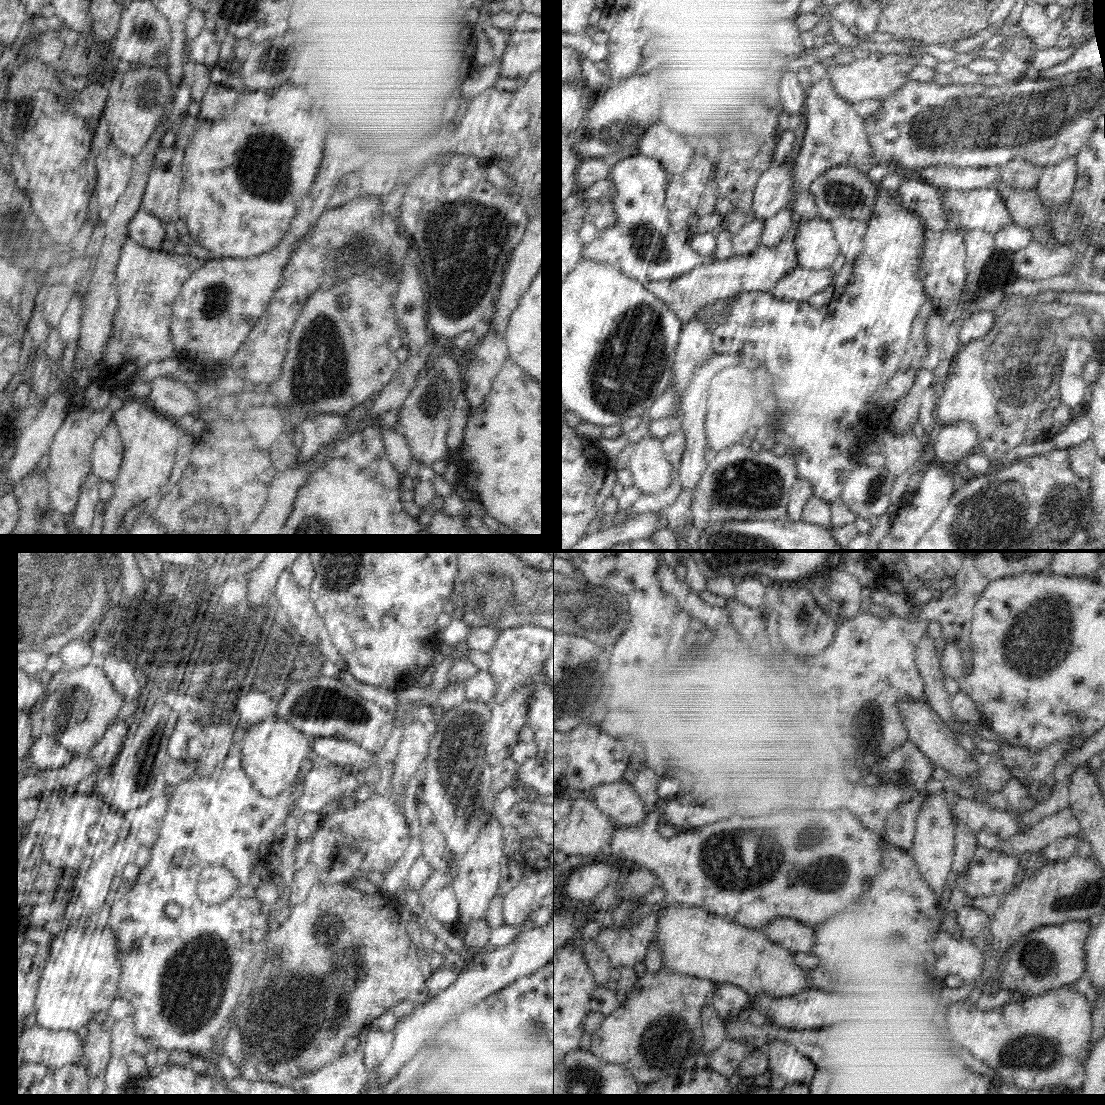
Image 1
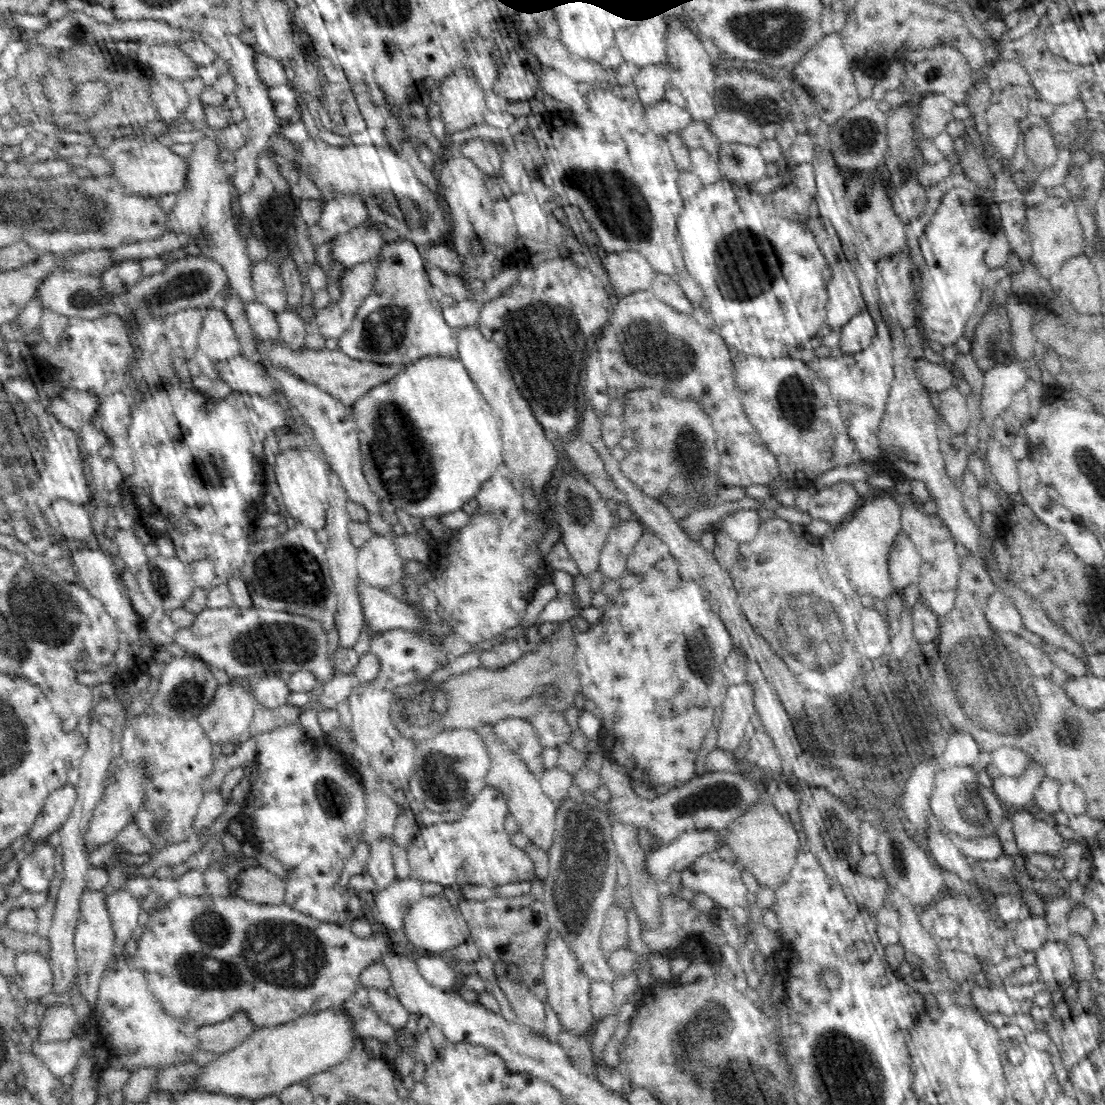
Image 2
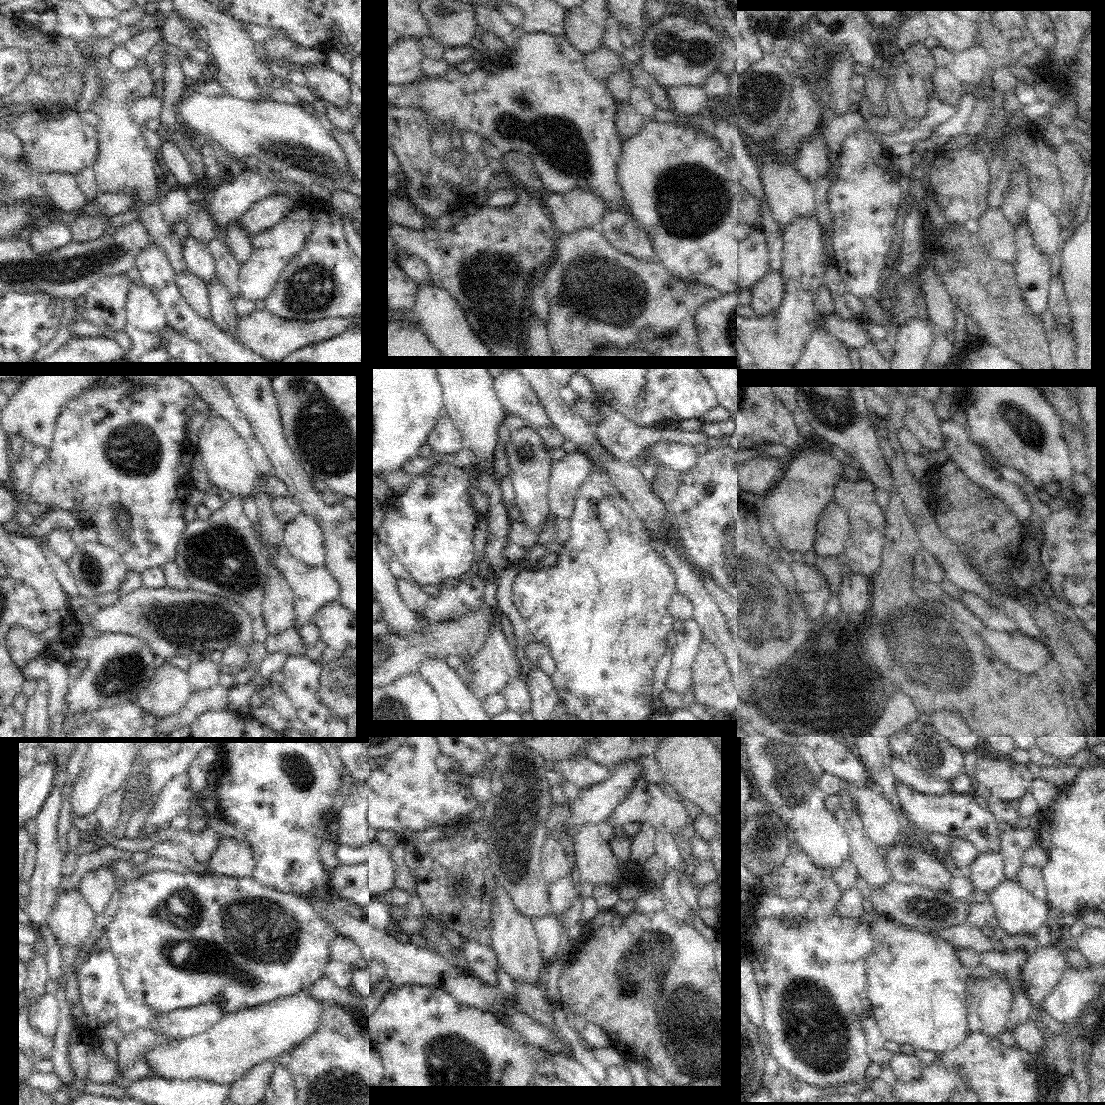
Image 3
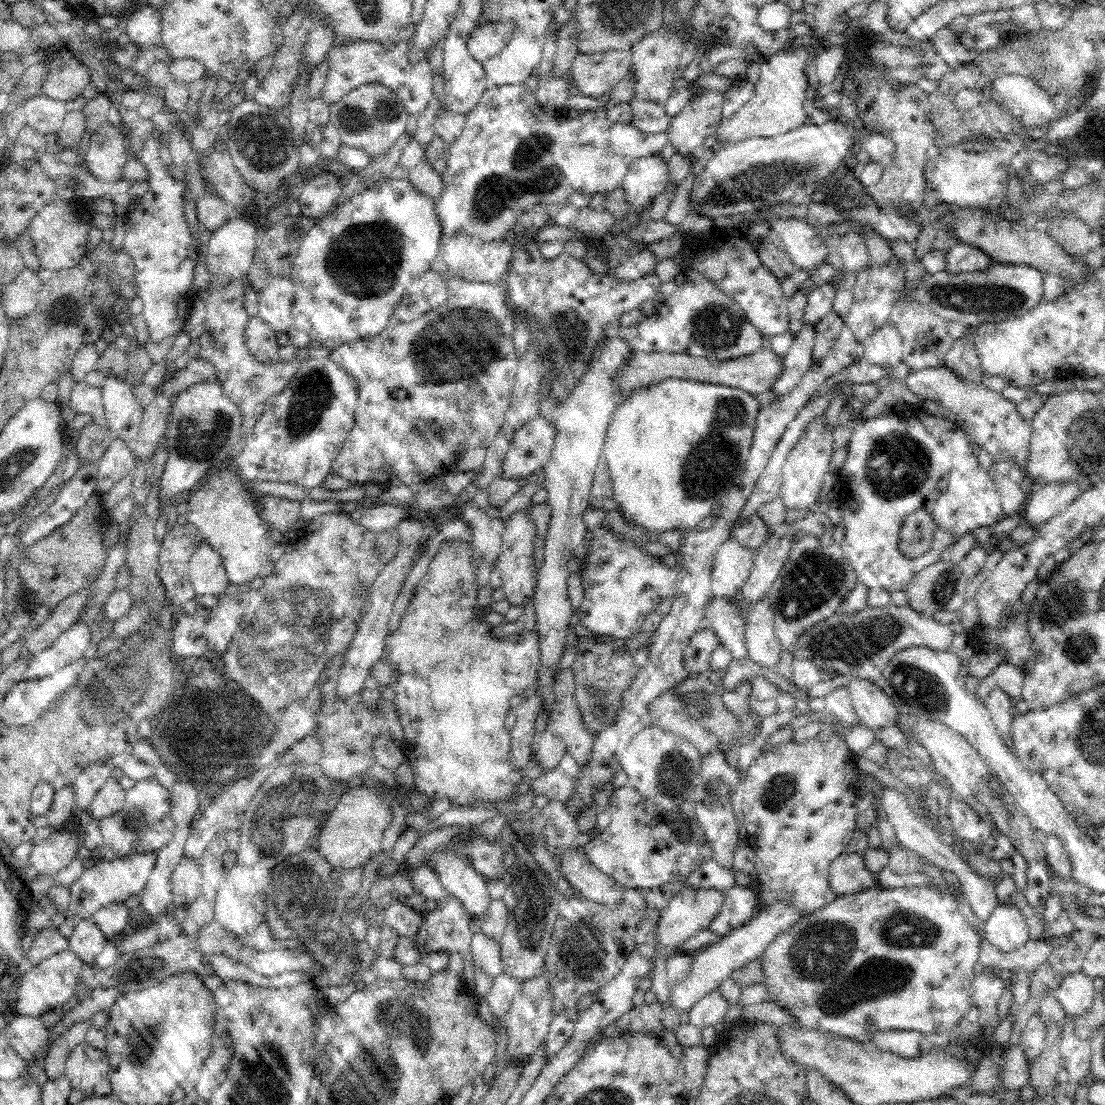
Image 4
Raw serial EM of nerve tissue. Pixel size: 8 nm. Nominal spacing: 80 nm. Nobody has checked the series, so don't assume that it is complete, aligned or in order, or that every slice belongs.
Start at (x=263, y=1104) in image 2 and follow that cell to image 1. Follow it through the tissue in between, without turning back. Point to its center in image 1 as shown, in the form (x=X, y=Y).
(x=783, y=1061)

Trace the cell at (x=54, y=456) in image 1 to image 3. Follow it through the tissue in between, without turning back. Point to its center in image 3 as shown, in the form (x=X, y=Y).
(x=863, y=552)

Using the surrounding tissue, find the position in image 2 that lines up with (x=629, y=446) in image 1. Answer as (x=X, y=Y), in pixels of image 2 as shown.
(x=404, y=534)

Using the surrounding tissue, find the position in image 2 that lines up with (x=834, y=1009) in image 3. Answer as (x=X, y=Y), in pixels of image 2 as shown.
(x=866, y=1067)

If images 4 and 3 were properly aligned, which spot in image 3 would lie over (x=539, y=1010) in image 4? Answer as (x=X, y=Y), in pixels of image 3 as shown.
(x=510, y=949)

